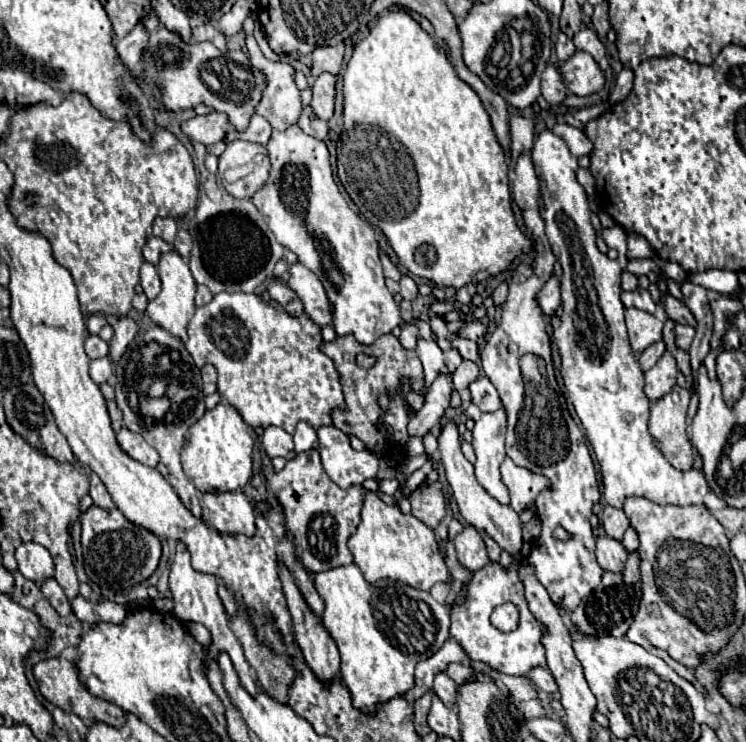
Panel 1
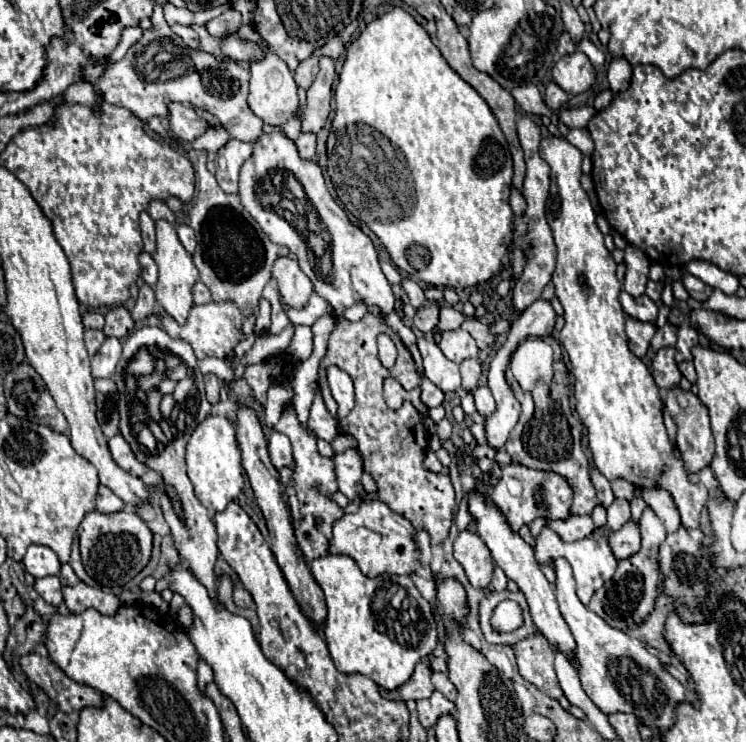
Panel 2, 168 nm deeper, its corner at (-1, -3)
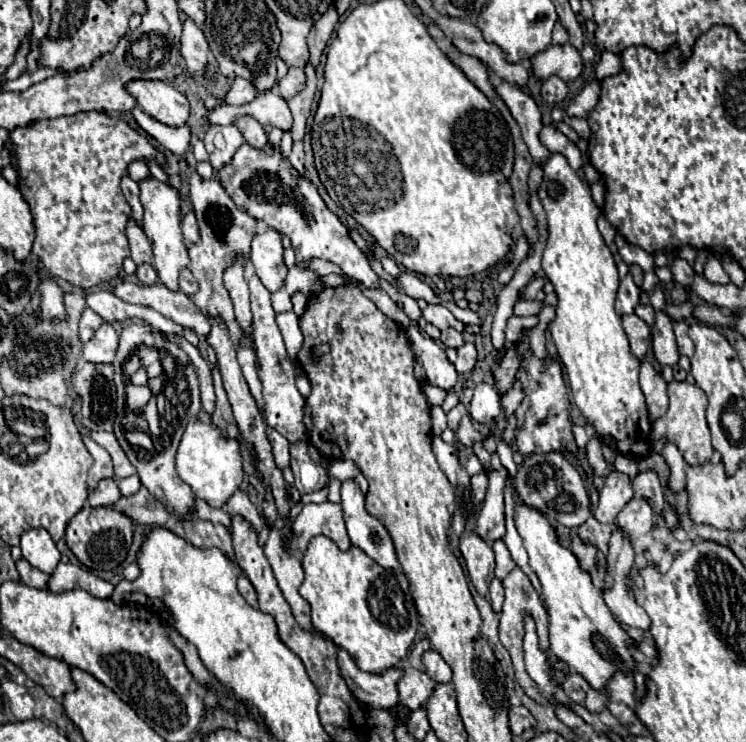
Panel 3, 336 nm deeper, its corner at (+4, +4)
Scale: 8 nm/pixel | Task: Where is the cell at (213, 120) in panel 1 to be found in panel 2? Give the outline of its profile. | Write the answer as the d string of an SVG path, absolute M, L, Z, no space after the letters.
M171 102L169 106L169 128L175 136L183 140L195 140L199 138L209 126L203 118L199 118L189 104L181 102Z

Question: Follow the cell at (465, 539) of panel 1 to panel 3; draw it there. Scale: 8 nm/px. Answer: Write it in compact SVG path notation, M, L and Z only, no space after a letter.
M464 531L460 537L460 551L466 561L468 575L476 587L476 591L486 597L488 595L488 583L494 577L494 553L486 545L484 539L480 539L474 531Z

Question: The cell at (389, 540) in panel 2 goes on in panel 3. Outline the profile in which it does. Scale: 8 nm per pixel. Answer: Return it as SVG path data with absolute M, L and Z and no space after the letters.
M306 503L300 515L294 519L292 525L292 539L290 547L294 553L304 553L310 539L316 535L324 535L332 539L342 551L348 551L352 545L348 539L346 523L342 517L342 507L334 503Z

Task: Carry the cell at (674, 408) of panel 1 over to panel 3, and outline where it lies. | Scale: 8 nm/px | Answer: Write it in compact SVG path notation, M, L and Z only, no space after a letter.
M670 381L668 383L668 397L670 397L670 407L666 415L658 421L652 421L652 439L668 439L674 443L686 463L690 465L704 465L712 457L714 449L710 445L710 429L706 425L706 393L698 385L690 385L686 381Z

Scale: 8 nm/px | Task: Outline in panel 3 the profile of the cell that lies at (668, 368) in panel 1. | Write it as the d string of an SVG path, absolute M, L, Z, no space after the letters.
M664 311L656 313L656 323L652 327L652 349L654 349L654 357L656 361L664 367L664 365L676 365L678 363L678 347L676 347L676 339L672 333L672 321L668 315L664 315Z

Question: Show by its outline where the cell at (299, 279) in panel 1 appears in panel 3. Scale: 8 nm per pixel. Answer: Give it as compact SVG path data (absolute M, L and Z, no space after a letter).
M268 229L254 237L250 261L256 269L256 275L264 283L264 287L270 293L276 293L282 289L284 279L288 275L288 267L282 259L282 241L280 233Z

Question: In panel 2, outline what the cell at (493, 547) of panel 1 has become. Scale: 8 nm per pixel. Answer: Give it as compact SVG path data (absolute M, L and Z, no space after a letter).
M495 566L495 572L493 572L493 582L491 582L491 590L495 590L495 592L501 592L501 590L505 590L507 588L507 576L505 576L505 572L499 568L499 566Z

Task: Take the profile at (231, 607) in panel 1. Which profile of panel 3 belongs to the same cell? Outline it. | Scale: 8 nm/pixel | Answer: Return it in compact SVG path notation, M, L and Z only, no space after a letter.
M240 575L240 579L238 579L238 591L240 591L240 595L252 605L252 607L256 607L258 603L256 603L256 593L254 593L254 587L252 587L252 583L248 581L248 577L246 575Z

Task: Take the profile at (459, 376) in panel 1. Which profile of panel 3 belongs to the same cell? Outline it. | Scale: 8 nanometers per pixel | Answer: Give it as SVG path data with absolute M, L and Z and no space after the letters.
M466 343L458 349L458 361L454 363L454 367L460 375L464 375L464 373L470 373L474 365L476 365L476 349L472 343Z

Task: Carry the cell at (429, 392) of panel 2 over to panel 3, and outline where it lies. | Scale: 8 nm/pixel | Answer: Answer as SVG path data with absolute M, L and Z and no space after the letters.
M408 327L406 335L412 345L412 351L420 357L420 361L426 369L426 381L434 387L450 391L458 379L458 373L456 373L454 365L446 359L444 349L440 345L436 345L428 335L420 333L418 327Z

